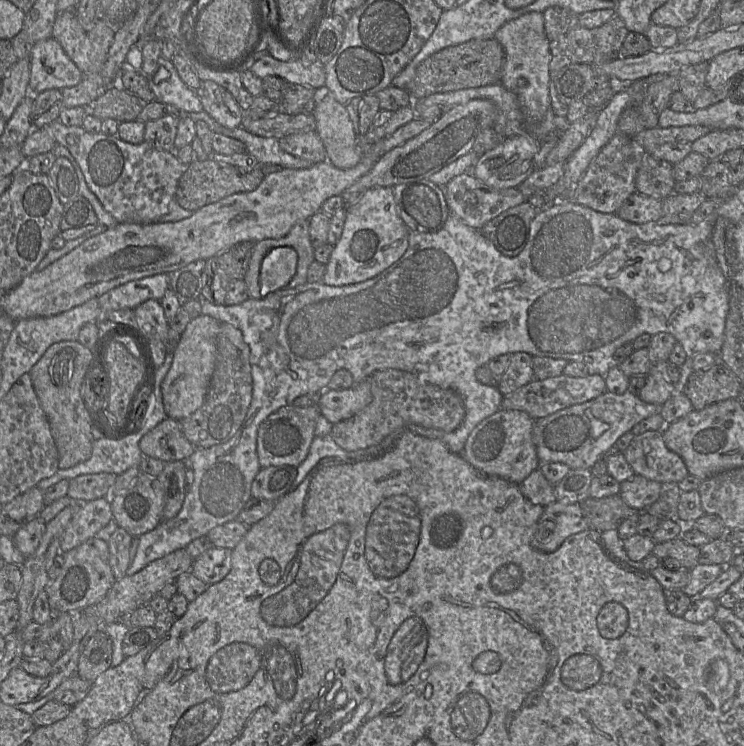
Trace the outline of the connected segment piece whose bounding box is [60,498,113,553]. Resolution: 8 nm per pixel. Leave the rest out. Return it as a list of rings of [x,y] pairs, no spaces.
[[[109,498],[80,503],[61,540],[60,553],[67,553],[88,539],[94,538],[112,520]]]

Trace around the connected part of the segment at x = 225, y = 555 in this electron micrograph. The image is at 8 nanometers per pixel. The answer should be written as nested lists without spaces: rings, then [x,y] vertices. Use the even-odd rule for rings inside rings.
[[[211,547],[194,559],[191,573],[206,585],[223,580],[231,569],[232,550]]]

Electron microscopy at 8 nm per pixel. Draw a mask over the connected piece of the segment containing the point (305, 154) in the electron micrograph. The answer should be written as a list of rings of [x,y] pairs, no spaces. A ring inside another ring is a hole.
[[[317,131],[296,133],[279,140],[281,148],[313,165],[327,160],[327,153]]]

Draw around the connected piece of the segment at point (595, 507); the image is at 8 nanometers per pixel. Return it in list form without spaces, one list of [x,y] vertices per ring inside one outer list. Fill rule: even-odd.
[[[618,494],[606,498],[589,497],[580,506],[589,528],[599,532],[617,530],[623,521],[641,513],[630,507]]]

